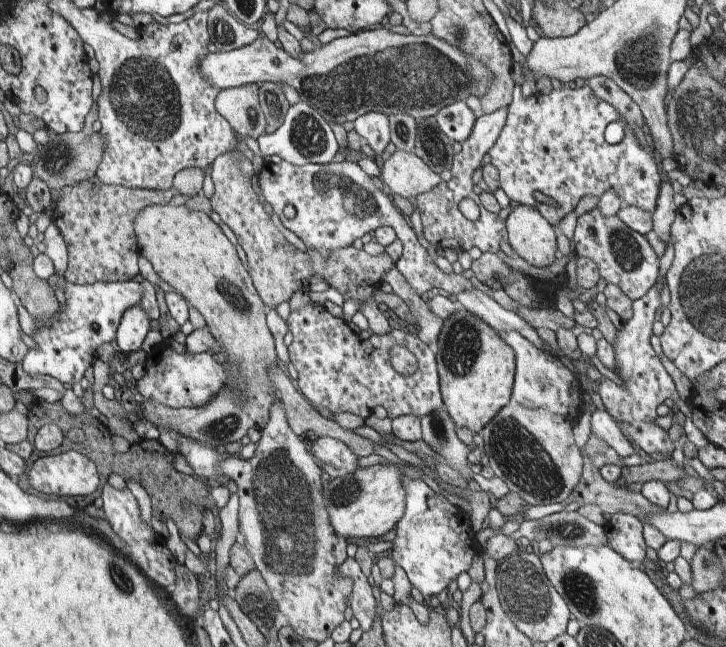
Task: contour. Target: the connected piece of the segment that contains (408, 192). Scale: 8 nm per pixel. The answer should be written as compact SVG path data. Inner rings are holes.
M397 149L388 160L382 164L380 178L387 186L387 191L400 194L410 200L420 193L431 191L442 182L426 162L415 152Z

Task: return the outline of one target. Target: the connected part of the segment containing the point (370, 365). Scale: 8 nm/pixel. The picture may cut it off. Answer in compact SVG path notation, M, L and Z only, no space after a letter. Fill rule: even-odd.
M310 303L305 308L300 310L296 310L291 312L288 316L287 326L293 334L293 341L290 345L287 346L289 352L289 359L291 360L292 364L294 364L294 368L296 368L296 372L298 372L298 378L295 382L297 389L310 401L312 404L318 406L325 406L328 410L331 410L333 413L352 413L358 416L361 416L363 419L367 419L370 415L373 414L373 409L375 406L383 406L386 409L387 416L391 419L396 417L401 417L404 415L412 415L421 419L424 415L430 414L434 411L439 411L440 409L444 408L443 398L441 395L441 388L440 388L440 377L439 372L437 369L437 360L436 355L432 352L431 349L426 348L424 346L424 342L420 340L417 334L404 332L404 330L392 329L387 335L370 335L369 338L360 339L350 327L348 327L348 323L343 318L334 317L330 312L324 309L324 306L316 306L314 303ZM394 345L402 345L414 351L416 355L418 363L418 370L412 376L402 376L399 375L396 370L392 368L390 364L390 349Z

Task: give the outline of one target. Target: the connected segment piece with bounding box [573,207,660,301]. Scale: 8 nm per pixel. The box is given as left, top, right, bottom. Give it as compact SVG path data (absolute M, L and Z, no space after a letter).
M598 207L577 218L573 234L575 253L596 263L599 275L607 283L618 284L633 301L641 299L656 284L660 270L659 256L654 253L645 235L626 226L618 215L605 217Z

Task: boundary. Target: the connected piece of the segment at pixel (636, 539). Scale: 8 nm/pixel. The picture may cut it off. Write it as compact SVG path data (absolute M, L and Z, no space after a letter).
M614 513L606 524L608 546L632 562L640 564L646 556L646 544L642 538L642 521L635 515Z

